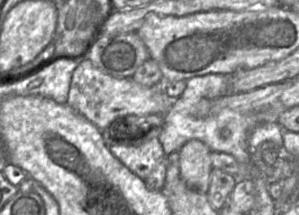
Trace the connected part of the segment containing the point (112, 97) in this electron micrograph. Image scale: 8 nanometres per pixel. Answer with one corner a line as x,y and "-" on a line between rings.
86,58
80,61
72,74
66,104
102,131
115,120
127,115
164,115
173,106
175,101
176,99
169,97
165,93
163,86
147,87
137,83
132,78
115,78
102,72

